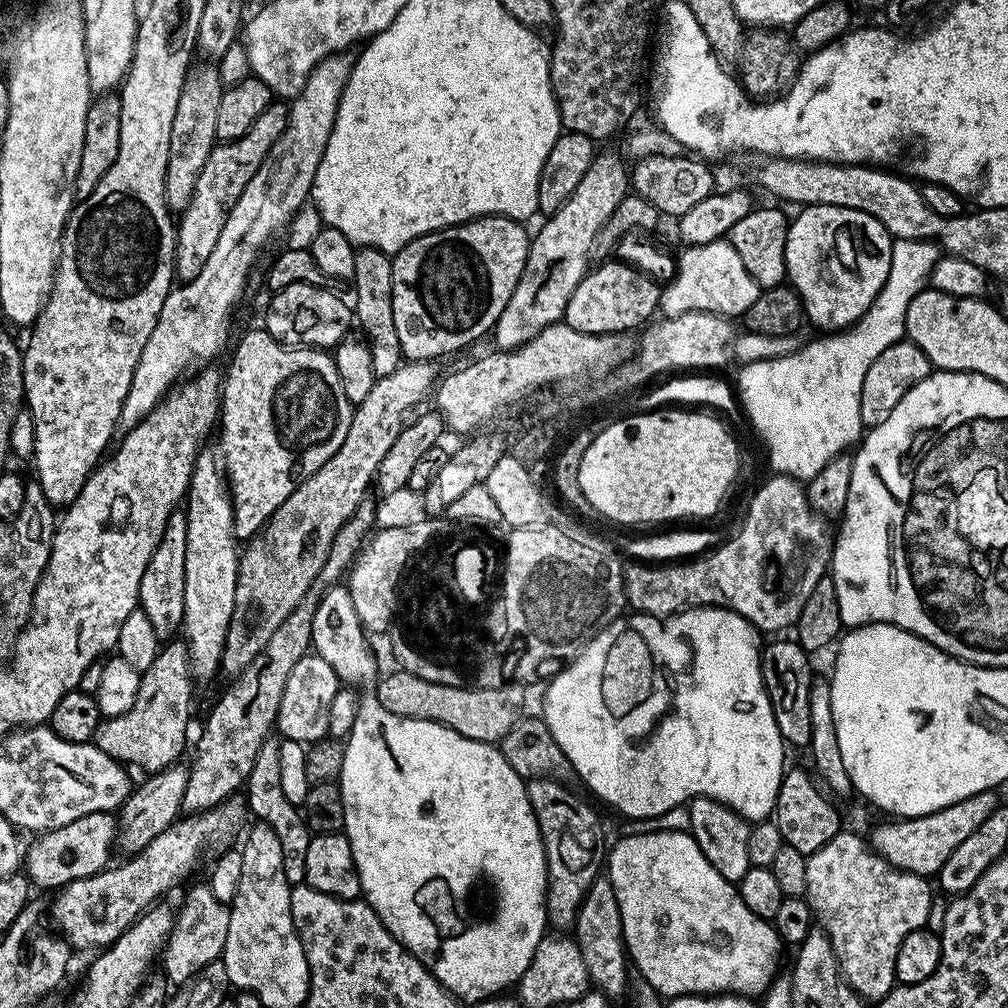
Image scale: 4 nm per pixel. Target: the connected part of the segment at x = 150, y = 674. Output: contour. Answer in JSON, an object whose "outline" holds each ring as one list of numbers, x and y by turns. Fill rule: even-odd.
{"outline":[[168,642,161,647,160,652,150,662,147,670,140,674,140,685,138,686,138,698,126,714,109,716,101,719,100,725,96,727,94,743,110,758,119,760,125,766,133,764,141,768,141,773,151,774,161,772,163,768,171,768,173,764,181,759,184,752,184,743,188,740,188,719,192,716,192,684,194,675,189,661,187,643]]}

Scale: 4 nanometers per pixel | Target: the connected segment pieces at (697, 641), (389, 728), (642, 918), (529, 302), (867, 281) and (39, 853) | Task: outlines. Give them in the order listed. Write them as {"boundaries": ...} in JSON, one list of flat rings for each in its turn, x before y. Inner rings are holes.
{"boundaries":[[[688,608,685,612,676,612,673,616,659,617,659,616,646,616,643,614,625,614,619,620,615,620,610,626,606,626,606,630,599,632,590,642,584,647,581,652,576,653,572,664,569,668,564,668,552,681,548,684,548,689,544,692,544,712,542,711,542,718,546,722,546,726,550,730,550,734,554,738,554,742,558,742,558,746,562,750,562,754,566,754,566,758,572,764,573,773,601,800,604,804,609,804,616,812,621,812,624,816,629,816,632,820,648,820,662,815,666,810,671,808,679,808,687,805,688,801,693,796,709,796,718,802,728,804,735,810,739,816,744,817,749,822,759,822,761,820,769,819,776,811,776,799,778,798,778,790,780,783,786,771,786,763,784,764,784,751,786,745,782,734,778,730,778,722,774,718,774,710,772,703,768,697,768,688,764,685,764,671,760,668,760,657,762,655,762,633,760,629,755,628,746,617,737,612,732,612,728,608]],[[374,694,361,695,360,705,358,706,358,718,354,718,354,726,350,730,350,734,346,737,344,745,344,761,342,762,342,770,340,771,340,778,338,785,341,790,342,802,345,806,345,824,343,826,343,833,348,837,350,842,350,850,354,854,354,862,358,870,358,878,360,879,360,890,363,899,370,907,378,913,384,924,392,931,392,936,400,941,405,948,408,949,412,955,419,958,424,965,427,966,428,971,432,976,443,986,447,992,451,992,453,996,459,998,461,1001,475,1002,485,999,489,996,494,996,508,990,508,987,515,985,519,981,521,974,526,970,526,966,530,966,530,958,534,958,534,950,538,946,540,939,546,935,546,929,549,927,548,923,548,859,544,853,544,840,540,836,538,830,538,822,534,810,530,806,530,798,528,797,528,790,525,781,515,772,511,766,506,762,506,758,500,753,499,747,491,744,483,744,477,740,466,738,462,734,458,734,454,730,450,730,441,724,435,724,429,720,411,720,410,718,402,718,390,714,390,710,386,710,386,706,382,706,382,702,378,702,378,698]],[[651,830,652,832,636,832,633,836,624,836,616,845,609,847,606,852,606,879,614,886,614,894,618,898,618,906,622,914,622,934,624,945,628,947,628,958,633,969,640,971,639,979,649,984,661,998,675,998,678,996,718,996,721,994,735,994,749,998,763,997,772,981,777,979,780,968,780,948,782,941,775,927,767,919,752,913,746,902,740,897,737,885,730,883,702,854,691,832,675,832,674,830]],[[597,151,590,170,586,170,566,206,547,217,544,225,534,232,522,278,518,278,518,286,514,286,514,294,510,294,510,302,506,302,506,310,502,310,494,329,497,349,516,348,546,330,546,326,563,321,570,294,574,294,578,282,582,282,585,272,589,271,588,260,593,255,599,232,624,196,629,195,630,168,627,163,624,165,625,157,621,156,616,152]],[[810,204,799,209,800,212,789,223,786,238,786,277,787,283,800,295,804,314,809,325,820,328,816,330,843,330,852,327,862,314,866,314,874,298,890,274,890,254,893,236,878,222,870,218,863,210,850,210,842,206]],[[95,812,86,814,70,826,58,826,49,832,41,832,32,845,27,845,22,856,22,868,29,881,40,888,59,890,70,882,90,878,109,867,108,860,116,848,118,820,113,813]]]}

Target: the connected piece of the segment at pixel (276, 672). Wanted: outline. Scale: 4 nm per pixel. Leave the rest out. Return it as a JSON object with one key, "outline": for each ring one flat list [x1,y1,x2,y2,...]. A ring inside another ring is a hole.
{"outline":[[366,498,339,528,334,542,331,543,330,554,325,564,315,576,306,594,299,600,298,606,283,620,282,625,278,626,263,651,255,656,254,661,250,662,250,666,244,672,231,681,232,685,217,700,196,744,198,752,192,764,189,763,188,766,188,780,181,808,185,815,196,815,205,812,206,809,212,809,231,795,235,795,247,783,250,769,254,766,262,742,269,739,273,733,286,679,289,678,295,663,311,649,313,618,317,612,318,602,328,589,343,579,352,561,359,555,375,523,375,501]]}

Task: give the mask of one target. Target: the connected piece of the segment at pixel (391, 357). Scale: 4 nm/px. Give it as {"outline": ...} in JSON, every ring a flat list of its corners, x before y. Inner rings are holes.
{"outline":[[357,247,354,254,354,278,350,281,351,287,356,287,356,308,354,304,354,320,362,329,364,339,370,346,370,359,374,362,374,374,377,378,386,374,394,374,405,359,402,346,398,342,398,330,394,326,394,270,392,256,377,248]]}

